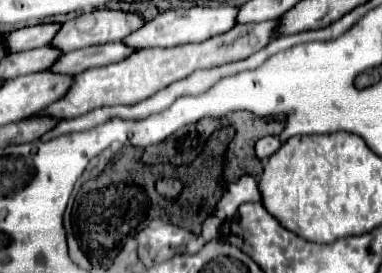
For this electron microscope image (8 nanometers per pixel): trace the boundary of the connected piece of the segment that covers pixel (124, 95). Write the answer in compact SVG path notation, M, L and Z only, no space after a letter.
M265 21L265 23L251 23L251 25L235 25L231 31L215 35L201 43L191 45L179 45L169 49L143 49L131 53L127 59L119 63L111 63L107 67L87 69L73 77L73 85L69 91L55 103L51 103L47 109L35 113L33 117L55 117L55 119L73 119L79 115L85 115L97 107L111 107L111 105L135 105L163 87L191 75L195 69L209 69L215 65L223 65L229 61L247 59L261 47L265 47L273 39L273 29L277 27L277 21Z

